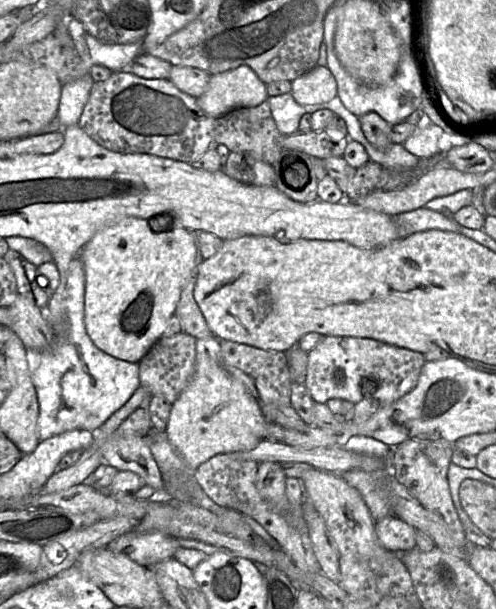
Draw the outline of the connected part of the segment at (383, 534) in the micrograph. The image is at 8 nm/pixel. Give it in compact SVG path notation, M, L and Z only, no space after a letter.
M393 513L375 523L375 534L380 544L392 552L406 552L416 545L416 530Z

